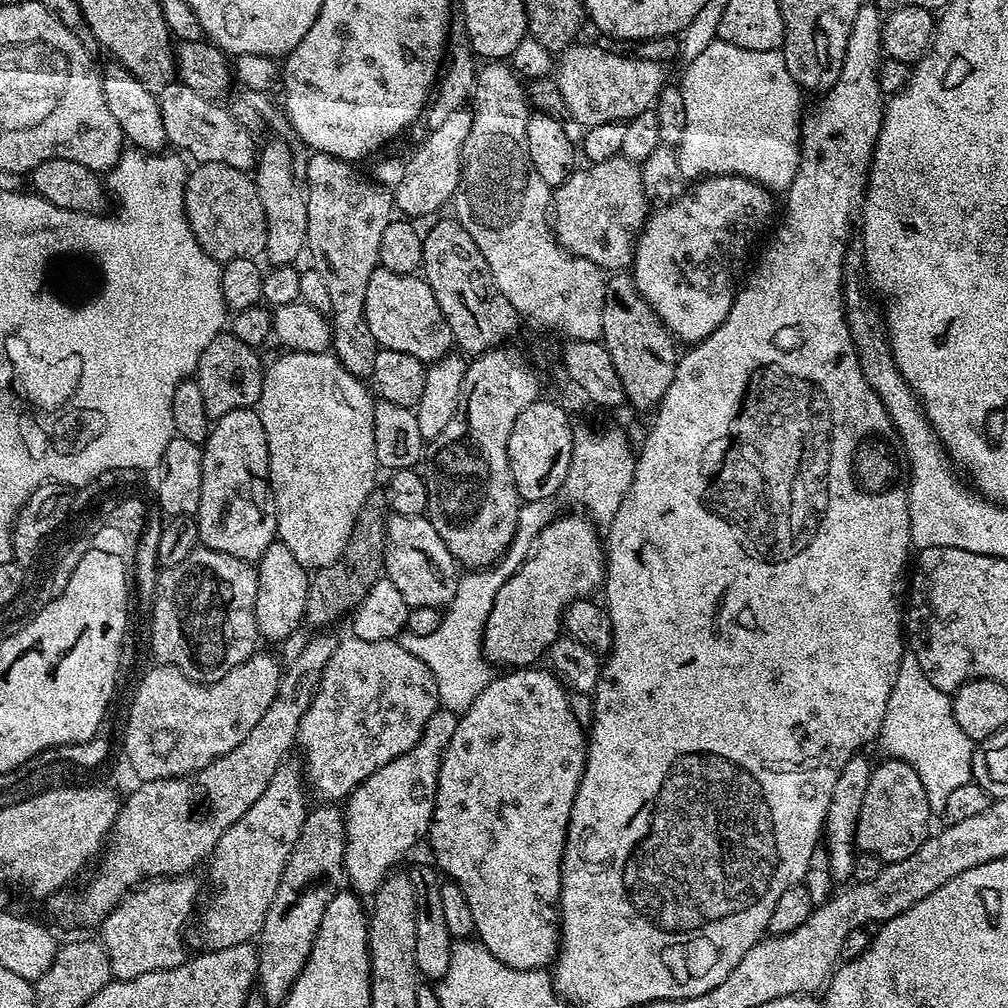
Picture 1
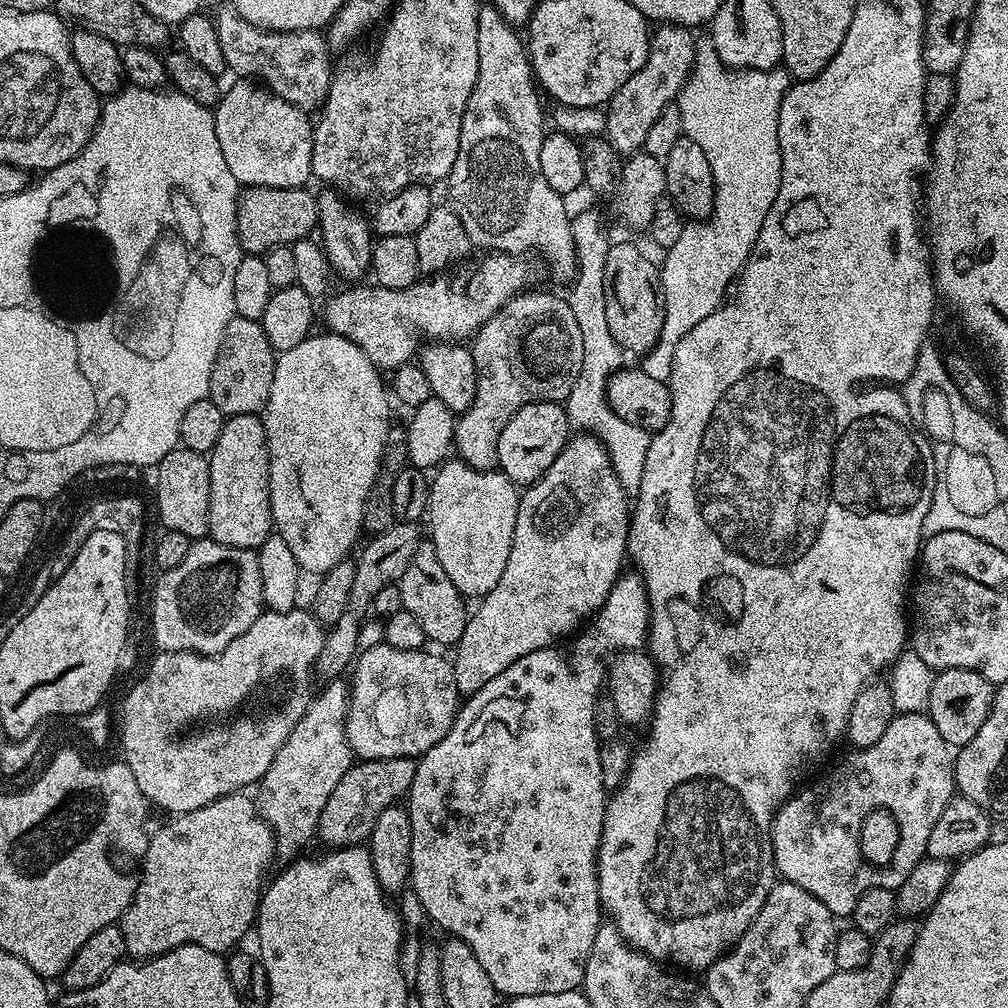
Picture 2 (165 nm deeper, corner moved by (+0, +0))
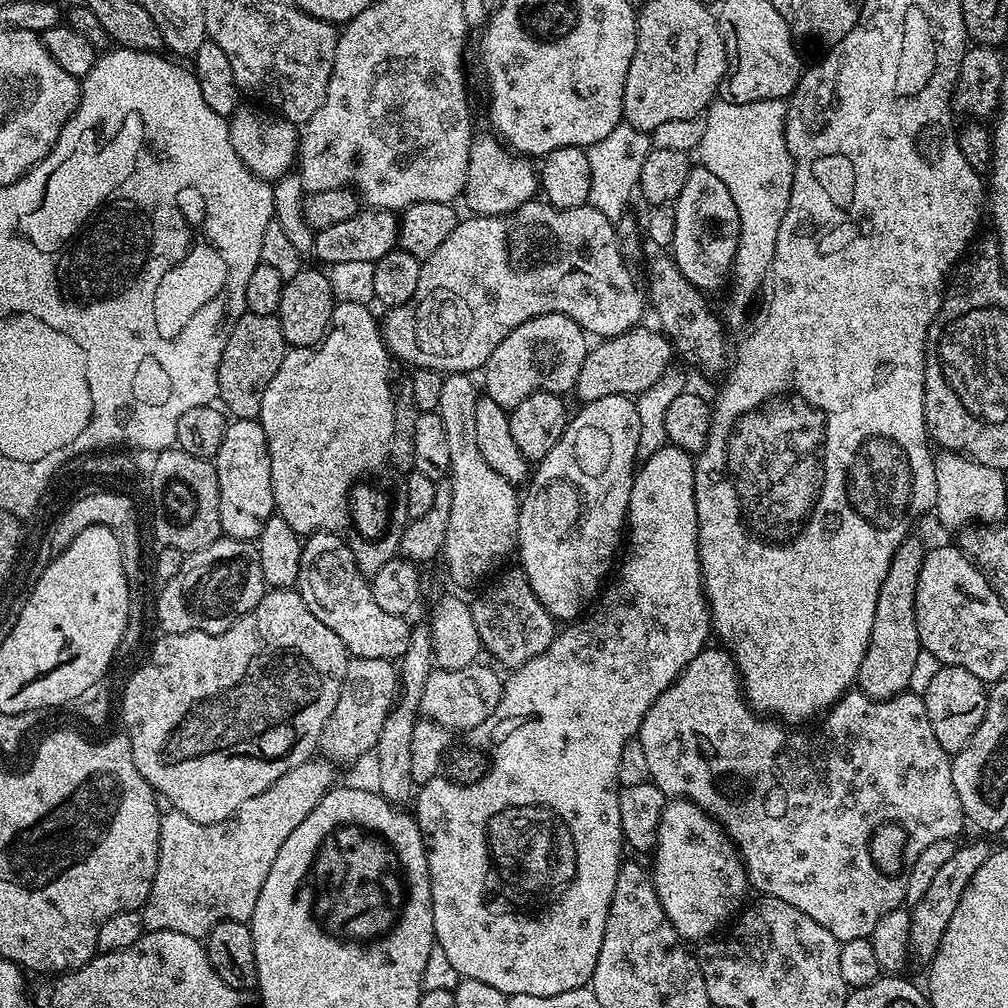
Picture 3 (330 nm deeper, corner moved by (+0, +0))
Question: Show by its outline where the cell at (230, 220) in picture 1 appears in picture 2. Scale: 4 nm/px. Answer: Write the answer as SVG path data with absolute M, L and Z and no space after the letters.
M248 186L241 191L239 200L236 201L236 223L241 249L248 254L263 254L278 246L293 245L297 240L305 239L308 232L317 227L319 210L316 205L317 197L307 192L307 187L292 189L270 189Z

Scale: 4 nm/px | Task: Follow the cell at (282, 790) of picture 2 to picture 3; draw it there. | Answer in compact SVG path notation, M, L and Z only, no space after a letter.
M351 657L346 666L346 678L342 682L342 690L338 694L338 702L334 702L334 712L326 722L320 735L319 751L333 765L352 764L364 755L371 753L378 742L378 734L382 734L382 722L386 722L388 712L398 696L398 668L393 661L382 658Z

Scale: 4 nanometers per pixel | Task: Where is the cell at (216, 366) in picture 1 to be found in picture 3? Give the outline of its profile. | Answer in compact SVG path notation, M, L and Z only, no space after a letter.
M245 310L238 318L238 322L234 322L234 326L228 329L228 337L224 343L224 349L222 350L222 362L218 362L218 390L220 391L218 400L226 409L229 417L238 420L255 420L259 417L260 411L262 410L262 394L266 394L266 386L270 386L270 378L274 378L274 374L278 374L278 366L282 366L282 358L288 353L289 347L289 344L284 341L280 317L277 315L267 316L266 314L254 314L253 312Z

